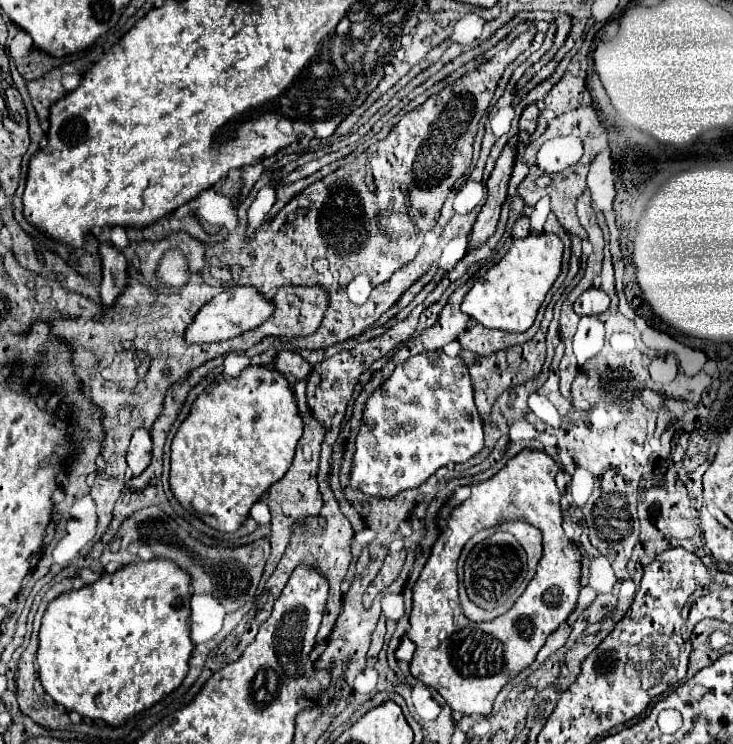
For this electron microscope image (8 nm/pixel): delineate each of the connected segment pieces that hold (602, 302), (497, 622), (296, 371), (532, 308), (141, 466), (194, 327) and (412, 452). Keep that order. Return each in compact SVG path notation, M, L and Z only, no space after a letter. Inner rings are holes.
M588 288L582 296L576 298L574 302L574 310L578 316L598 316L600 312L604 312L610 304L610 298L604 290L600 288Z
M522 450L512 460L508 460L508 464L496 476L472 486L470 498L464 500L460 506L456 506L452 514L448 516L446 528L440 530L440 536L436 544L432 546L432 554L414 586L414 606L410 612L410 630L406 632L408 638L416 644L416 652L410 662L410 672L416 680L438 690L442 698L448 702L448 706L456 712L462 712L464 716L472 716L472 714L488 716L492 712L494 698L506 686L506 682L512 680L520 670L524 670L526 666L534 662L548 634L552 634L576 608L576 600L580 594L580 550L562 530L560 490L554 480L556 474L558 474L558 466L548 454L540 450ZM508 520L526 520L532 526L536 526L544 536L544 556L538 562L538 570L534 578L530 580L522 596L514 602L514 606L506 614L490 622L484 622L484 624L474 624L464 616L460 602L458 602L456 562L460 558L460 550L476 532L496 526L500 522L508 522ZM442 630L446 630L446 640L438 638Z
M278 352L274 356L274 370L284 374L286 378L296 378L296 380L306 380L312 366L296 352Z
M540 234L514 240L508 254L494 268L490 268L464 296L460 306L462 312L486 328L526 332L534 324L546 292L552 288L560 274L562 252L564 244L556 234Z
M136 428L134 436L130 440L130 448L128 448L128 466L132 468L134 476L138 476L146 470L146 466L150 464L150 458L152 458L150 430Z
M234 286L224 290L222 294L214 296L210 302L206 302L200 312L194 316L192 324L186 328L184 332L184 340L188 340L188 344L210 344L210 342L224 342L230 340L246 330L256 328L258 324L262 324L264 320L268 320L268 316L272 314L272 302L266 300L256 288L252 286Z
M442 350L422 352L394 368L388 380L368 396L362 410L362 424L356 436L356 452L350 470L350 488L366 496L392 498L402 490L418 488L438 468L466 462L484 448L482 418L474 404L468 366L460 356L446 356Z

